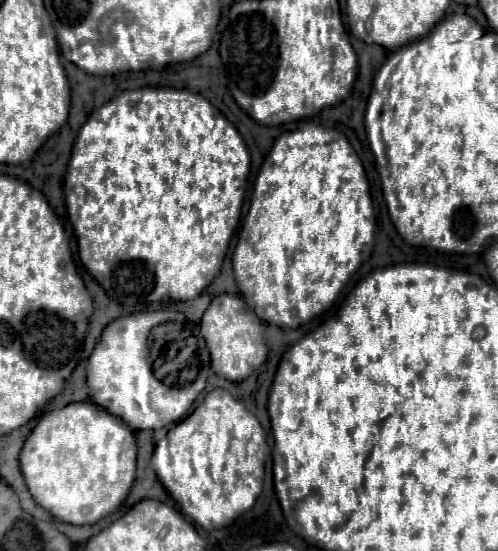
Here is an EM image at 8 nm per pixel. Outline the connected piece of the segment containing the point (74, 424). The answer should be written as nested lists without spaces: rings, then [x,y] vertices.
[[[71,403],[45,413],[27,437],[19,463],[33,499],[71,525],[93,525],[111,515],[135,481],[135,434],[95,403]]]

